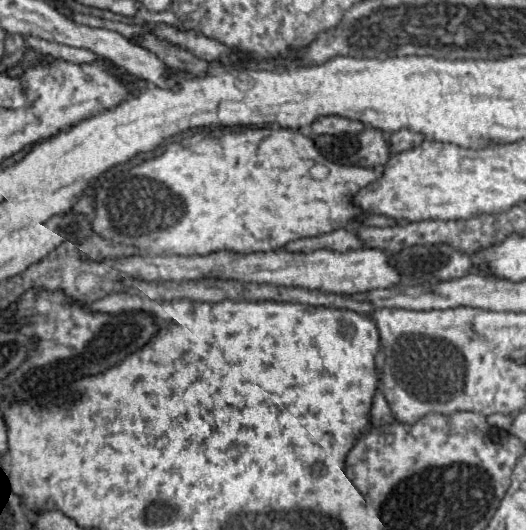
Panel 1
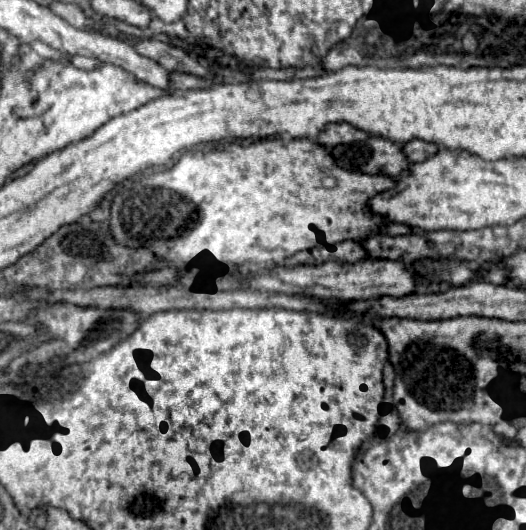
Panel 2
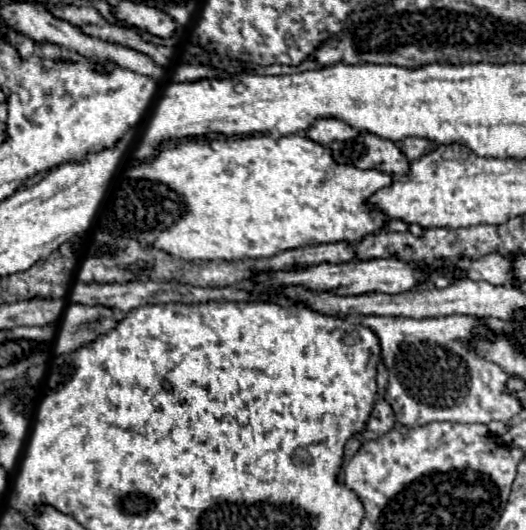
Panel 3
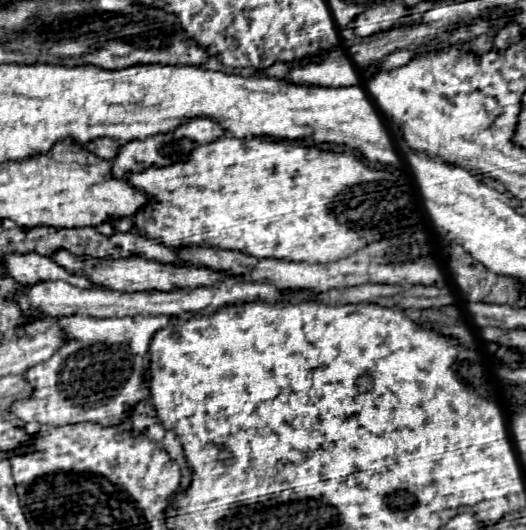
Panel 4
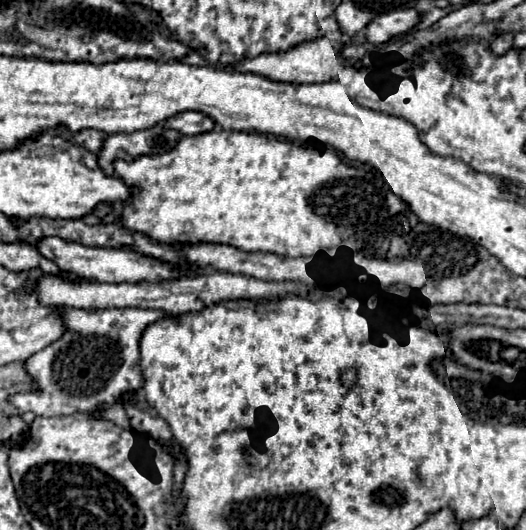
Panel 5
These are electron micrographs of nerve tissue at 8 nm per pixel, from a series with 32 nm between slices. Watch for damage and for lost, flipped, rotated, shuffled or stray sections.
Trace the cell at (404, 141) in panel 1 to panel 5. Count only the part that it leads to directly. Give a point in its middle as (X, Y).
(91, 139)

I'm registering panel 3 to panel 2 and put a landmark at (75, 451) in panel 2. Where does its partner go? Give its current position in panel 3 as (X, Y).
(60, 445)

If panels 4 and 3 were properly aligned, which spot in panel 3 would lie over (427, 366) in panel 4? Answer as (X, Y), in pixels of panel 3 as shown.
(102, 368)

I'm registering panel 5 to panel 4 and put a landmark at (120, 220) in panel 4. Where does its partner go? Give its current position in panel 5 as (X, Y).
(111, 211)

